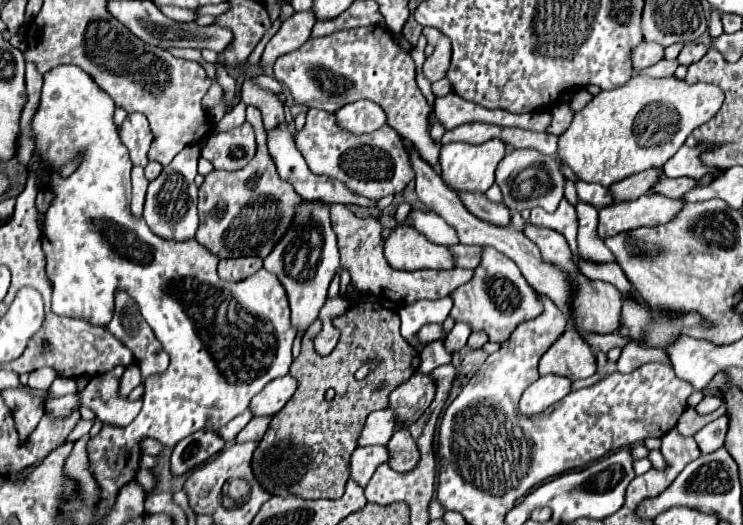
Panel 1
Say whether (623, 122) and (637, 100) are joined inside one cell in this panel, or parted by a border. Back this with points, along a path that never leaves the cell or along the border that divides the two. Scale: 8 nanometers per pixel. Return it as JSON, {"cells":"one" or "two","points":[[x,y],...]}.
{"cells":"one","points":[[627,111]]}

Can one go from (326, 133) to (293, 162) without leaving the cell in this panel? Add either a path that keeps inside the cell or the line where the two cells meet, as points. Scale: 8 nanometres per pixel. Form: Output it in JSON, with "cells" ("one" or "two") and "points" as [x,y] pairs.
{"cells":"two","points":[[294,138],[296,148],[300,150],[304,160],[306,160],[314,174],[336,178],[336,180],[343,182],[347,189],[372,200]]}

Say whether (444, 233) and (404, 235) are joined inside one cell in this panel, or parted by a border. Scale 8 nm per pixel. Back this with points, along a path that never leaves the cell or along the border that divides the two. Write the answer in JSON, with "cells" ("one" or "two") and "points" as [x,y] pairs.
{"cells":"two","points":[[410,224],[418,232],[425,234],[428,240],[449,247]]}

